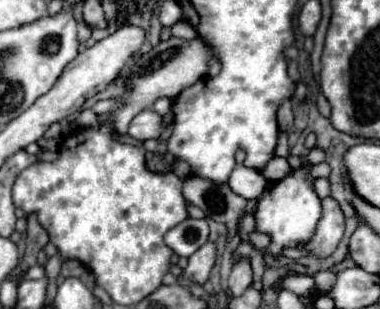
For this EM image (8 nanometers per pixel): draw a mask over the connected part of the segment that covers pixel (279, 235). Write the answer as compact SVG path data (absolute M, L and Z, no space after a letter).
M301 156L301 162L303 162L301 168L297 168L297 170L291 168L289 174L283 176L281 180L277 180L271 188L267 188L265 194L257 202L255 232L263 232L271 238L271 242L265 250L271 256L281 256L283 248L299 248L299 246L307 244L307 240L311 240L311 236L315 236L319 216L323 214L321 198L317 196L315 186L313 186L315 178L309 172L311 164L307 162L305 156Z

